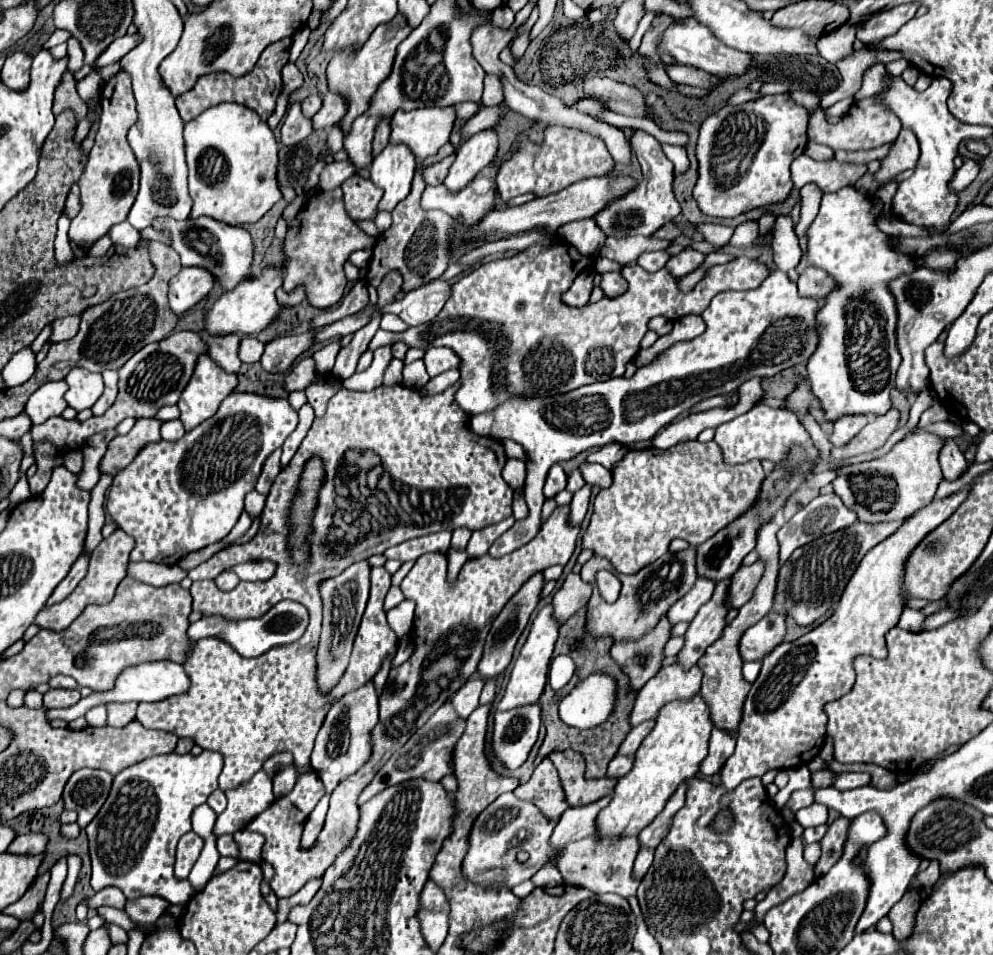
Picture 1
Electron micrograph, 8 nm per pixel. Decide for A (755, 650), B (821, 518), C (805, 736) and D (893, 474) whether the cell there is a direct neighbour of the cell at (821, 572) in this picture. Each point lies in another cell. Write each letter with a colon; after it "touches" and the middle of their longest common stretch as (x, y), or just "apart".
A: touches (778, 613)
B: touches (817, 538)
C: touches (861, 559)
D: touches (878, 522)

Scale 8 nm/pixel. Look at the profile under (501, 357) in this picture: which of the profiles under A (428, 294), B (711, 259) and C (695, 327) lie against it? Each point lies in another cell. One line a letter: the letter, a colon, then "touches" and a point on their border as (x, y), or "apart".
A: touches (437, 313)
B: touches (721, 263)
C: touches (687, 315)

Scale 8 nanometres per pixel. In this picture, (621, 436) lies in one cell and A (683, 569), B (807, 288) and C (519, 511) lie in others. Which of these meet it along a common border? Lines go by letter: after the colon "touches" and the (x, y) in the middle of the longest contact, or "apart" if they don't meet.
A: apart
B: touches (805, 296)
C: touches (526, 505)

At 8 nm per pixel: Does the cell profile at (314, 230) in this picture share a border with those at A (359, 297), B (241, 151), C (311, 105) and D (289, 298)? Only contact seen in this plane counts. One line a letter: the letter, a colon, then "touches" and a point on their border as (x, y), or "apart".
A: touches (342, 298)
B: apart
C: apart
D: touches (294, 288)

